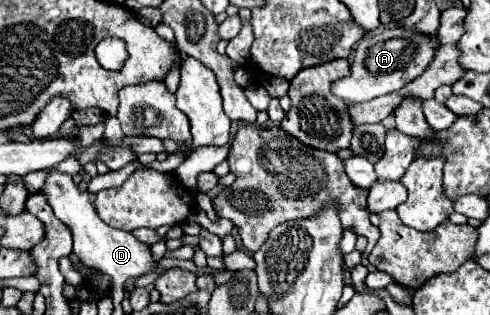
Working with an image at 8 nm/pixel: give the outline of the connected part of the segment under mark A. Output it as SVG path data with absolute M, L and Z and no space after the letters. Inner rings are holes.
M401 27L387 29L375 35L365 35L355 49L351 73L339 81L333 81L331 93L351 105L399 91L403 85L411 83L427 69L427 65L433 61L435 47L437 47L437 39L423 37L417 31L403 31Z

